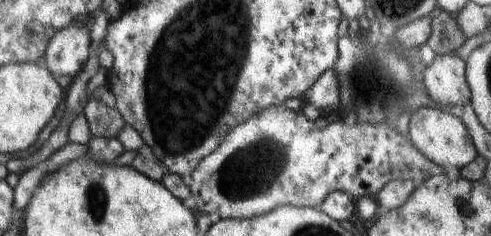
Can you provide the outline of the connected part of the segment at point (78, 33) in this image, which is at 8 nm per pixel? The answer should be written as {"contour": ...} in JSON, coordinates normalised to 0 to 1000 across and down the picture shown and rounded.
{"contour":[[[149,85],[141,114],[132,114],[102,165],[88,275],[96,280],[110,331],[124,318],[151,331],[167,301],[181,242],[181,136],[183,123],[157,106]]]}

